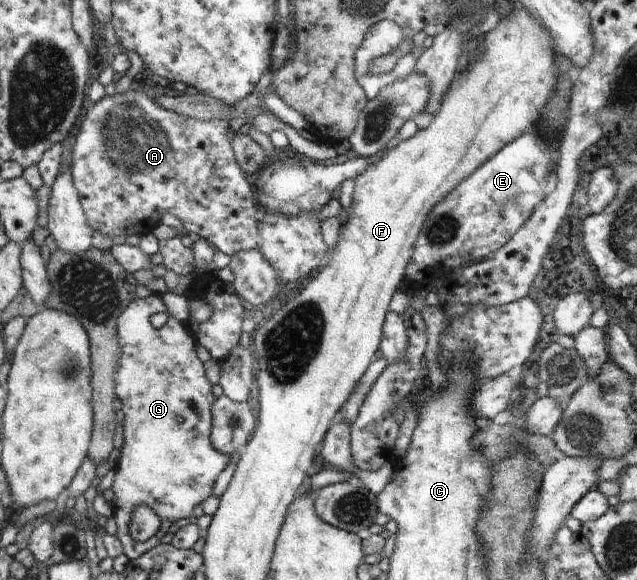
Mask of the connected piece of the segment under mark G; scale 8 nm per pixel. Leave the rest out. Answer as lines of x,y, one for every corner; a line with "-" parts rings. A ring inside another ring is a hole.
151,294
142,299
135,297
117,319
121,356
115,377
115,394
117,401
123,405
125,418
124,443
111,485
114,492
111,510
116,519
117,536
122,542
123,553
130,560
142,557
142,554
160,545
163,535
173,529
174,521
190,517
195,505
213,495
214,482
230,462
230,455
219,453
210,444
211,407
215,397
206,378
204,364
196,354
198,343
194,334
188,333
187,323
172,316
168,316
166,323
158,329
150,324
152,315
166,311
161,294
-
140,504
149,505
161,519
161,528
156,537
145,542
137,542
129,537
128,524
134,506

